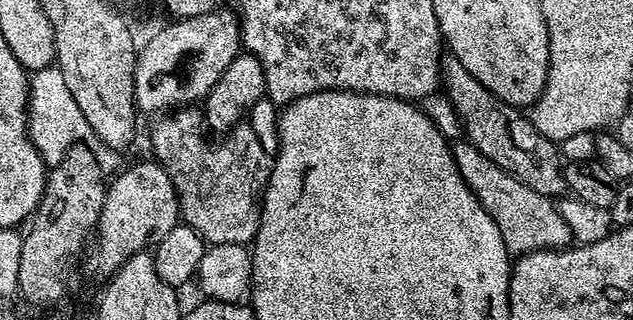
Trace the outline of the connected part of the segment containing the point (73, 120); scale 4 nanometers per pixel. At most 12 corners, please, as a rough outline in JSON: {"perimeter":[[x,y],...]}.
{"perimeter":[[60,69],[31,80],[28,136],[45,164],[93,140]]}

